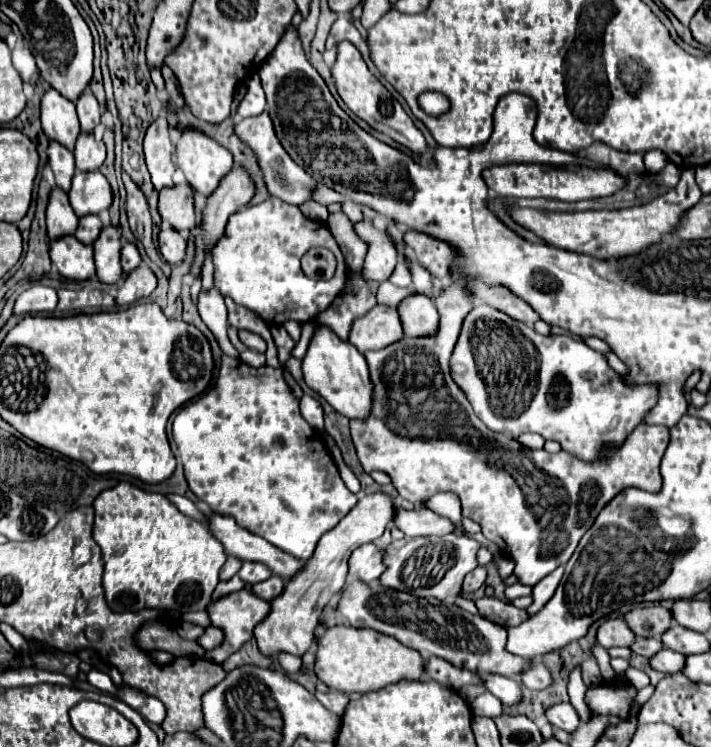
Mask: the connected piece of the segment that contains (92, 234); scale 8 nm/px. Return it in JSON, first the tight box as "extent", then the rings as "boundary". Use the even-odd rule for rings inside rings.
{"extent":[75,215,103,245],"boundary":[[[87,215],[87,217],[79,219],[79,227],[77,227],[75,237],[85,245],[93,245],[97,241],[97,235],[101,233],[101,227],[103,227],[103,223],[97,215]]]}

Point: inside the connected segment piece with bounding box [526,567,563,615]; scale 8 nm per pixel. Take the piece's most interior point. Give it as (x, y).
(546, 587)

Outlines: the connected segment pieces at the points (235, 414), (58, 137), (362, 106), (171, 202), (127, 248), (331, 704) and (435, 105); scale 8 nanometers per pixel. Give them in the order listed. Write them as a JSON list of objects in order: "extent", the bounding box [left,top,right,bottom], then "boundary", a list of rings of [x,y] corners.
[{"extent":[173,357,357,561],"boundary":[[[223,357],[223,363],[221,363],[221,371],[219,371],[219,379],[217,379],[217,385],[213,391],[205,393],[203,397],[197,397],[193,403],[189,405],[183,405],[179,409],[179,413],[175,415],[173,419],[173,439],[177,443],[177,449],[181,453],[181,461],[183,461],[183,467],[185,467],[185,477],[187,477],[187,483],[189,483],[189,489],[197,495],[197,499],[201,499],[203,503],[207,503],[211,507],[213,513],[219,513],[219,515],[229,515],[237,521],[239,527],[247,529],[249,533],[255,533],[263,539],[267,539],[269,543],[273,543],[275,547],[279,547],[281,551],[301,559],[301,561],[309,561],[309,555],[313,555],[315,547],[317,547],[317,541],[321,539],[321,535],[325,535],[325,531],[331,531],[349,511],[351,507],[357,503],[357,497],[343,485],[339,473],[337,473],[337,465],[327,449],[327,443],[325,443],[325,437],[321,431],[313,429],[299,413],[299,401],[293,397],[289,385],[285,383],[283,379],[283,371],[281,369],[273,369],[273,367],[249,367],[247,363],[241,363],[241,359],[231,359],[231,357]]]},{"extent":[41,89,81,151],"boundary":[[[47,89],[41,99],[41,123],[49,141],[57,141],[73,151],[77,135],[81,133],[75,103],[61,97],[55,89]]]},{"extent":[331,41,427,155],"boundary":[[[341,41],[337,45],[337,61],[335,61],[331,73],[333,73],[333,79],[335,79],[335,85],[337,85],[337,91],[339,91],[341,99],[359,119],[363,119],[375,131],[381,131],[381,133],[389,135],[395,143],[401,143],[411,153],[415,153],[415,155],[425,155],[427,153],[427,141],[425,141],[423,133],[413,125],[411,117],[403,111],[399,101],[371,75],[365,61],[361,59],[361,53],[355,49],[353,43]]]},{"extent":[159,185,195,231],"boundary":[[[177,185],[159,191],[159,215],[175,231],[193,231],[195,209],[193,209],[193,189],[189,185]]]},{"extent":[121,241,141,273],"boundary":[[[127,241],[123,245],[123,249],[121,249],[121,265],[123,265],[123,271],[125,273],[131,273],[139,263],[141,263],[141,255],[139,255],[137,247]]]},{"extent":[315,689,349,717],"boundary":[[[331,689],[329,693],[315,693],[315,697],[317,697],[329,711],[337,713],[339,717],[343,715],[343,711],[345,711],[345,707],[347,707],[347,703],[349,703],[349,695],[345,695],[343,691],[335,691],[335,689]]]},{"extent":[419,93,449,115],"boundary":[[[425,93],[419,97],[421,108],[429,115],[441,115],[449,109],[449,101],[445,95],[439,93]]]}]

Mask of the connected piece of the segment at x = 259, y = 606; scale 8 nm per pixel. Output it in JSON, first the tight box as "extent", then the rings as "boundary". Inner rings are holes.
{"extent":[203,589,269,665],"boundary":[[[243,589],[243,591],[231,593],[231,595],[215,601],[215,603],[211,603],[209,615],[211,615],[211,625],[219,627],[225,633],[225,639],[219,647],[215,647],[213,651],[207,651],[203,655],[203,659],[209,659],[217,665],[223,665],[235,651],[239,651],[243,647],[243,643],[253,639],[253,629],[257,627],[257,623],[261,623],[261,619],[265,619],[265,615],[269,615],[269,603],[255,597],[251,591]]]}

